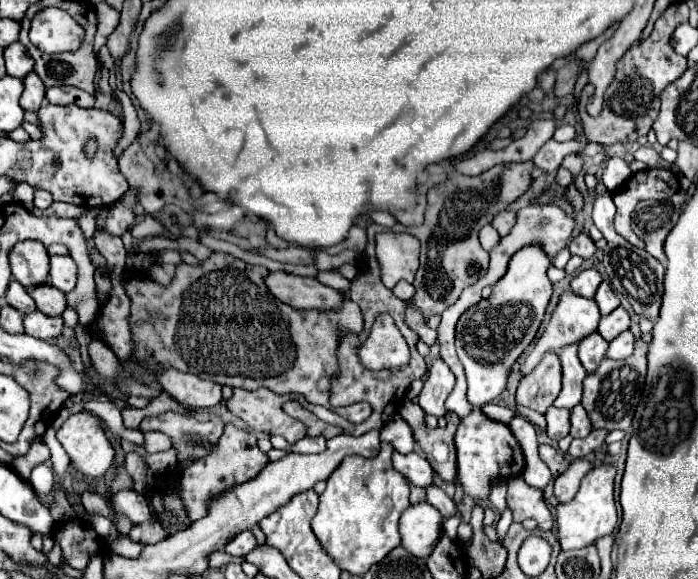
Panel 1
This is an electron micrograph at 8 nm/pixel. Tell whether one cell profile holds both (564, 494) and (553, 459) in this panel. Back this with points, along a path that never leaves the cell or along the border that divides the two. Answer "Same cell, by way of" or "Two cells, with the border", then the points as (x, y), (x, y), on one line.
Two cells, with the border (555, 478), (561, 475), (561, 473), (568, 471), (573, 461)

